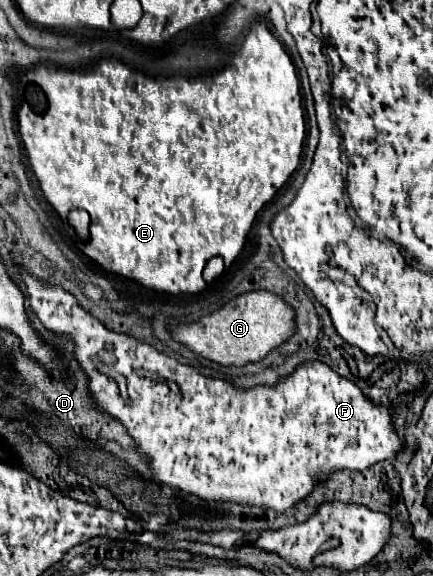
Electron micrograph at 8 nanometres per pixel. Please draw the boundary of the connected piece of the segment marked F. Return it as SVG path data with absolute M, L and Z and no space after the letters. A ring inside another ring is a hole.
M20 268L20 275L36 317L48 331L64 335L74 343L74 357L88 375L90 401L104 413L110 413L110 417L114 417L130 433L136 443L136 453L148 461L152 479L172 491L194 495L204 503L236 503L242 507L260 507L286 513L306 501L314 487L328 481L328 473L332 469L352 469L364 473L380 461L396 459L396 455L406 447L404 435L396 429L394 413L388 407L370 401L356 383L340 377L320 361L300 363L290 375L278 379L274 385L242 389L230 381L206 377L130 335L106 329L102 321L80 307L72 293L30 275L26 269ZM184 385L188 385L188 399L183 399Z

